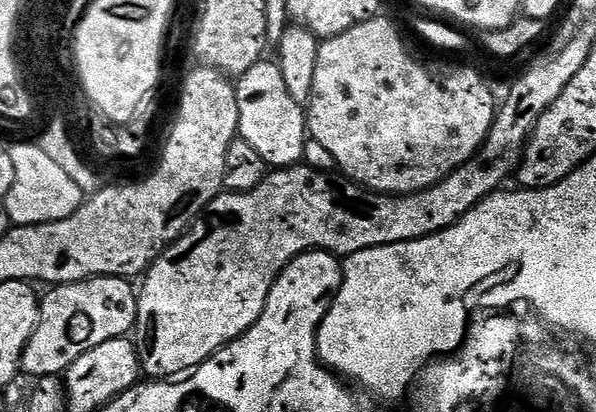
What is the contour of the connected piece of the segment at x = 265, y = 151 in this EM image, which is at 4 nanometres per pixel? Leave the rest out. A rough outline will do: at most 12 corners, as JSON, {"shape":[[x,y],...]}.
{"shape":[[275,60],[235,82],[239,140],[270,167],[304,160],[306,109]]}

